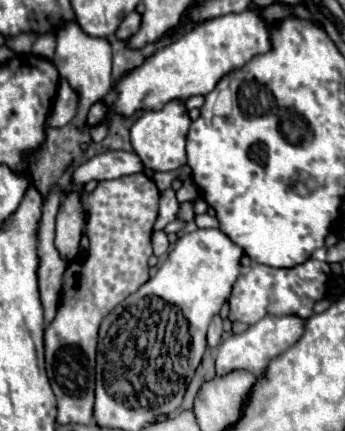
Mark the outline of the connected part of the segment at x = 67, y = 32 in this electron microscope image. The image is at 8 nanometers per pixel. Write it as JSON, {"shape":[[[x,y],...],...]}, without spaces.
{"shape":[[[68,22],[64,24],[58,32],[58,46],[56,46],[56,56],[54,56],[54,64],[60,72],[60,76],[64,80],[70,82],[70,86],[78,92],[80,96],[80,104],[78,104],[78,118],[80,118],[80,128],[84,128],[84,116],[88,112],[88,108],[98,102],[104,100],[106,104],[112,104],[112,100],[116,98],[112,92],[112,44],[108,38],[96,38],[86,34],[76,22]]]}

